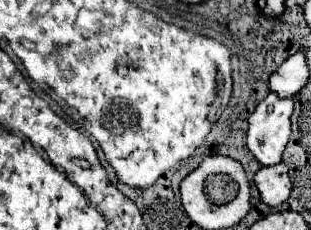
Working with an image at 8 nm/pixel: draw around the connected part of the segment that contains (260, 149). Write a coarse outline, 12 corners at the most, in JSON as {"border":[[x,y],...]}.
{"border":[[271,94],[247,118],[247,148],[275,166],[291,140],[295,98]]}

